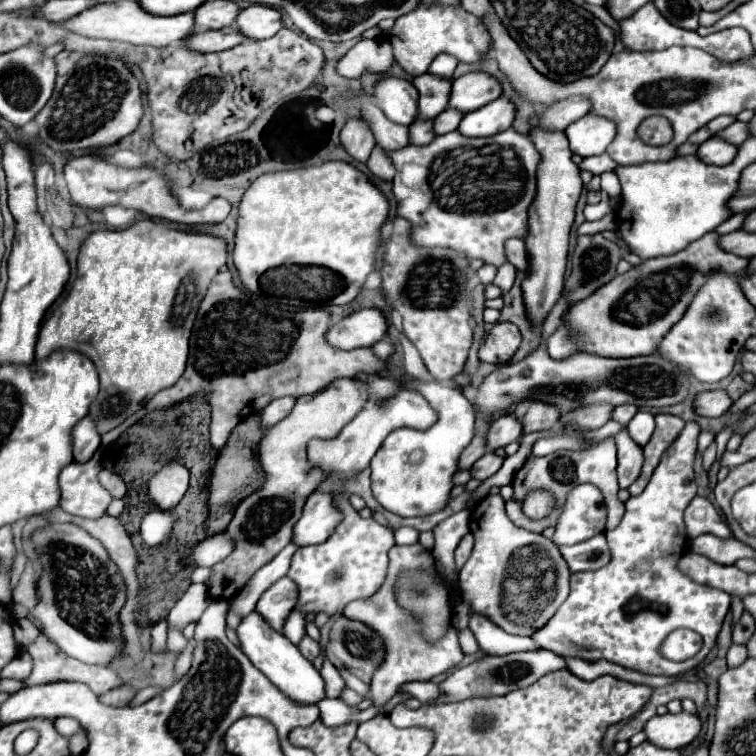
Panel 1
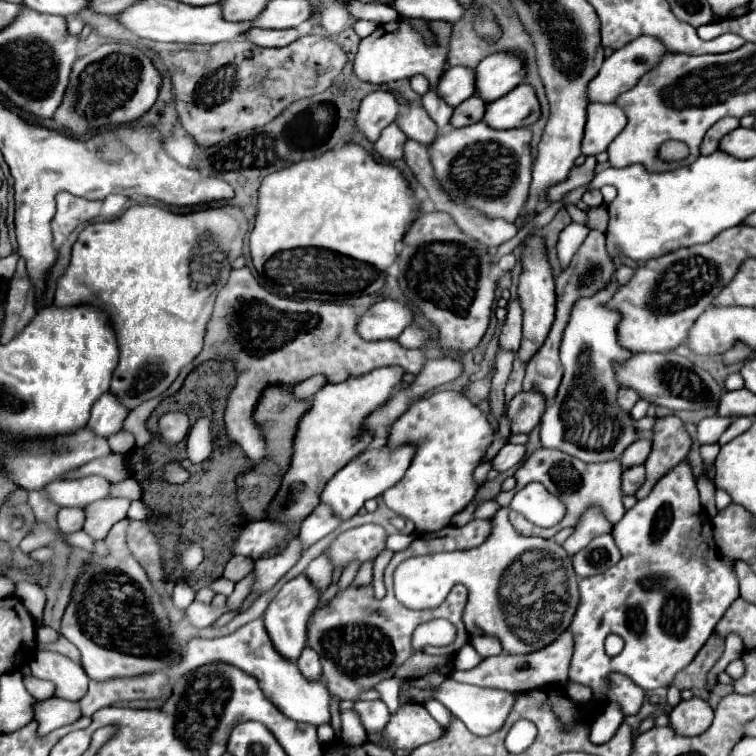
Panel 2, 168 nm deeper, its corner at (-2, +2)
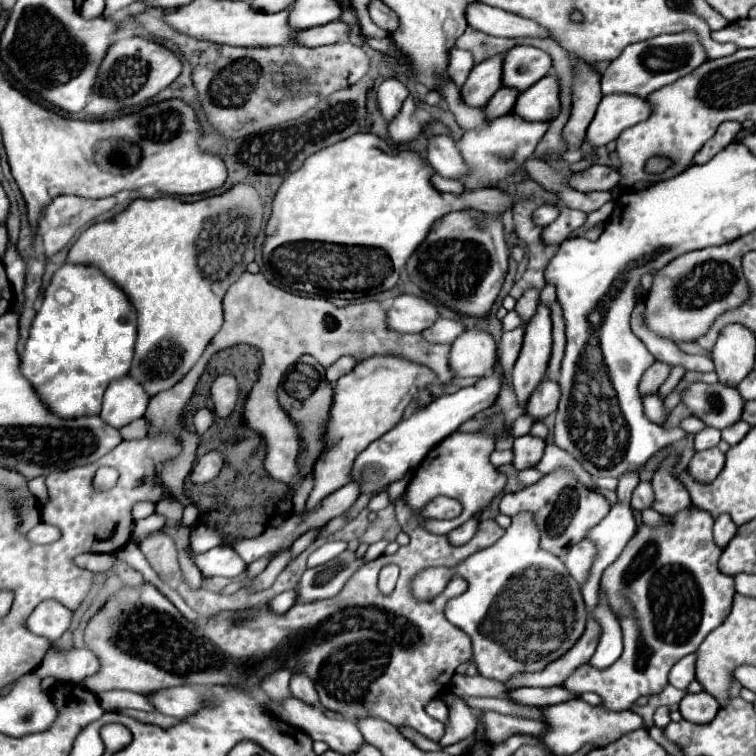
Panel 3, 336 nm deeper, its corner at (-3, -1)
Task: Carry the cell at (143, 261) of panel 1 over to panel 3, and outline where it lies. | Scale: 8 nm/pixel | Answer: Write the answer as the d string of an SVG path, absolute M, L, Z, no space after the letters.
M237 185L223 195L205 197L195 203L181 203L175 197L137 199L111 221L101 221L85 229L69 249L67 263L81 263L101 269L101 273L105 273L105 277L109 277L133 303L137 311L139 335L135 343L135 357L129 369L129 377L137 379L145 387L149 397L167 391L175 383L179 383L185 377L185 373L199 361L209 341L221 329L223 325L221 299L229 285L235 283L239 273L245 271L247 263L253 261L255 257L253 243L261 231L261 219L263 219L263 201L259 199L259 193L251 185Z

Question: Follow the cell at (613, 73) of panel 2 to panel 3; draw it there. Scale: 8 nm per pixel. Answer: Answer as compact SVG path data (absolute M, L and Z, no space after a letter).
M693 31L673 33L673 35L657 35L653 39L633 43L623 49L623 53L609 63L601 77L601 91L603 95L611 93L627 93L637 97L647 97L651 91L669 85L677 81L679 77L691 73L697 69L703 61L707 61L707 55L703 47L697 41L697 35Z

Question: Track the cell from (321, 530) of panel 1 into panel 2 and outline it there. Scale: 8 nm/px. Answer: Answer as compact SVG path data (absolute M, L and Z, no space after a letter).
M386 444L382 448L362 452L334 474L334 478L326 484L322 492L322 502L326 502L332 508L332 512L336 512L336 516L340 516L342 520L352 518L364 506L366 500L382 496L390 486L394 486L404 476L414 458L414 452L416 448L412 444L402 444L398 448L390 448Z

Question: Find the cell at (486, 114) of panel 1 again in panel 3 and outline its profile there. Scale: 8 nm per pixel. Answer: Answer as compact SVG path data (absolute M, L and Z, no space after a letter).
M545 75L535 85L519 93L513 113L525 121L551 121L559 113L557 77Z

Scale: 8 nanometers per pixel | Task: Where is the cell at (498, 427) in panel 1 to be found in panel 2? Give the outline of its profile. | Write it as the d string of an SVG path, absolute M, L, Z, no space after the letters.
M520 392L508 404L508 418L512 422L512 434L530 432L540 424L546 410L546 398L540 392Z

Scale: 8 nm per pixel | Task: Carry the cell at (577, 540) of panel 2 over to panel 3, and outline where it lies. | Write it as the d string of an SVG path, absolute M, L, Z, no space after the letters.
M583 539L581 543L573 545L569 549L569 555L565 555L565 565L569 569L569 573L573 575L573 579L583 585L585 579L587 579L587 573L589 573L589 567L593 563L593 557L595 557L595 545L587 539Z

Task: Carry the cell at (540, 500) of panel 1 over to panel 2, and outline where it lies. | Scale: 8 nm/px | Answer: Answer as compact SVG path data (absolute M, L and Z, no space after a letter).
M528 484L526 488L518 490L516 496L512 498L508 508L500 508L494 516L494 530L490 538L472 550L462 550L456 552L456 556L444 556L444 554L426 554L426 556L416 556L404 560L396 572L394 572L394 592L396 598L414 610L424 610L424 608L436 608L444 596L448 596L450 586L454 584L464 584L468 588L468 602L462 614L462 620L466 624L468 634L486 634L486 636L496 636L502 644L502 650L506 654L530 654L536 650L546 648L552 644L560 634L564 634L574 618L576 606L578 606L578 580L572 568L570 556L564 552L560 544L554 540L544 540L544 538L526 538L520 536L512 524L508 522L510 512L520 512L533 524L550 528L560 522L564 516L564 504L556 500L552 494L546 492L542 484Z

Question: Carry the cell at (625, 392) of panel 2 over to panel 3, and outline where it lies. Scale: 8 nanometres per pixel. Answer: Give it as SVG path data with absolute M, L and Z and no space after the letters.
M655 361L653 367L649 367L649 369L643 373L641 383L639 383L639 395L641 395L641 397L655 393L655 391L663 385L663 381L669 377L669 371L671 371L671 367L665 367L665 365L667 365L667 363Z

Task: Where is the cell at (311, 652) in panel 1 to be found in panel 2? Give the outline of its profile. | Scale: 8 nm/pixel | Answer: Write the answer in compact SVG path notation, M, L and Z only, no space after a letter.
M306 646L296 664L298 664L298 668L300 668L300 672L302 672L302 676L304 676L306 680L316 682L316 680L322 678L322 672L320 672L320 658L316 656L316 652L312 652L312 648Z

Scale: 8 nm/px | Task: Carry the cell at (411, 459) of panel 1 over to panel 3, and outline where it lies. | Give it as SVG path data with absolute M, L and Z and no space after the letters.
M455 431L449 437L445 437L437 447L433 447L429 457L415 469L405 493L401 495L405 505L415 515L419 515L425 509L425 505L439 495L453 497L463 505L463 513L455 519L449 519L449 521L445 521L445 519L423 519L423 527L429 533L447 535L449 531L453 531L459 525L463 525L465 521L469 521L477 511L483 511L491 503L491 499L503 491L507 477L491 465L489 455L493 451L495 451L495 439L489 439L489 435Z

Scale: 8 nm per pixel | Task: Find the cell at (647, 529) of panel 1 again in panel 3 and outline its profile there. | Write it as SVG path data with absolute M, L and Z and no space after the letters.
M689 505L681 509L677 515L671 515L669 519L671 521L667 525L657 525L657 527L641 523L633 539L625 545L619 559L613 565L609 565L601 577L599 595L607 597L611 611L619 619L623 631L623 645L625 645L623 655L615 661L615 665L607 669L595 669L591 663L583 663L563 683L563 687L567 691L573 691L575 695L587 691L597 693L601 697L599 707L605 711L629 709L639 697L661 693L667 685L669 669L685 655L695 653L701 641L717 625L721 625L731 611L735 587L733 587L733 577L721 573L717 567L723 549L717 547L711 535L713 517L707 511L701 511L701 507Z

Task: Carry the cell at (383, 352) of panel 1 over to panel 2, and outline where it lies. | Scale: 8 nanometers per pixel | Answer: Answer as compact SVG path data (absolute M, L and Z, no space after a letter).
M410 326L410 328L406 328L406 330L398 336L400 344L406 346L406 348L420 348L420 346L424 346L430 338L432 338L430 330L418 328L418 326Z

